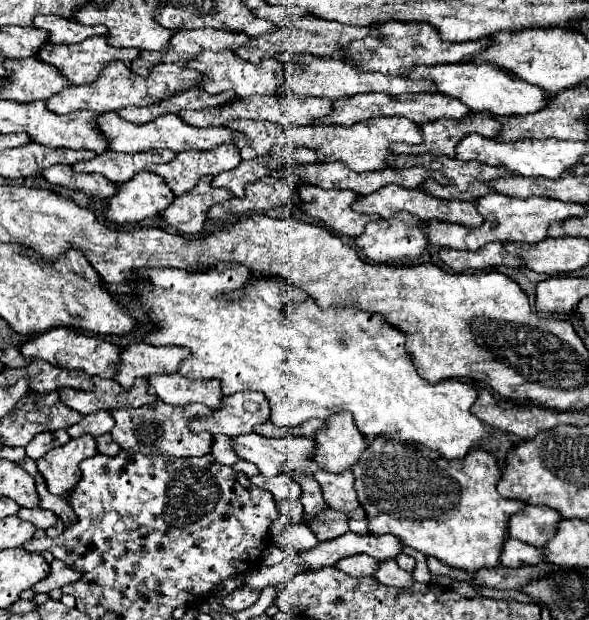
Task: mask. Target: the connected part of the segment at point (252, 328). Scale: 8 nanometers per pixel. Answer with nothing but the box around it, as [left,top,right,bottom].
[128,263,490,459]

